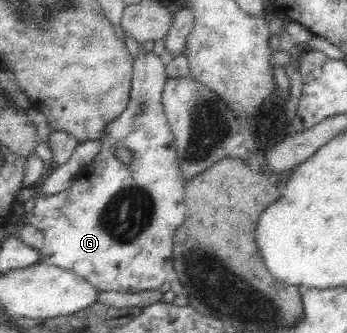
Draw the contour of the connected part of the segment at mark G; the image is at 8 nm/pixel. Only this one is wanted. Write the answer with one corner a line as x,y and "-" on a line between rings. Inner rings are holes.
150,50
145,53
139,52
136,60
133,61
131,88
127,106
125,106
123,112
121,112
115,120
107,123
104,132
101,133
101,150
99,154
95,156
89,164
79,169
69,188
55,194
45,194
42,191
36,190
34,196
35,205
32,210
24,214
27,222
35,226
35,228
44,235
45,244
44,247
39,250
41,262
77,274
80,278
85,279
88,284
91,284
93,289
97,289
98,291
115,290
115,292
134,293
144,290
157,290
173,276
174,267
171,262
171,256
174,244
174,233
176,229
180,228
181,224
184,224
187,218
187,206
184,202
184,183
186,179
182,174
174,136
168,125
168,120
162,105
161,94
167,79
166,65
161,62
157,54
-
121,147
125,147
127,151
131,151
131,162
119,160
118,150

